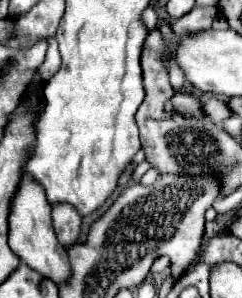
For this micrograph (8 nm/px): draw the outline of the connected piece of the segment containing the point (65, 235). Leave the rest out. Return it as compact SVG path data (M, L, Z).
M53 204L51 206L53 216L53 228L63 246L75 244L81 228L81 216L71 204Z

